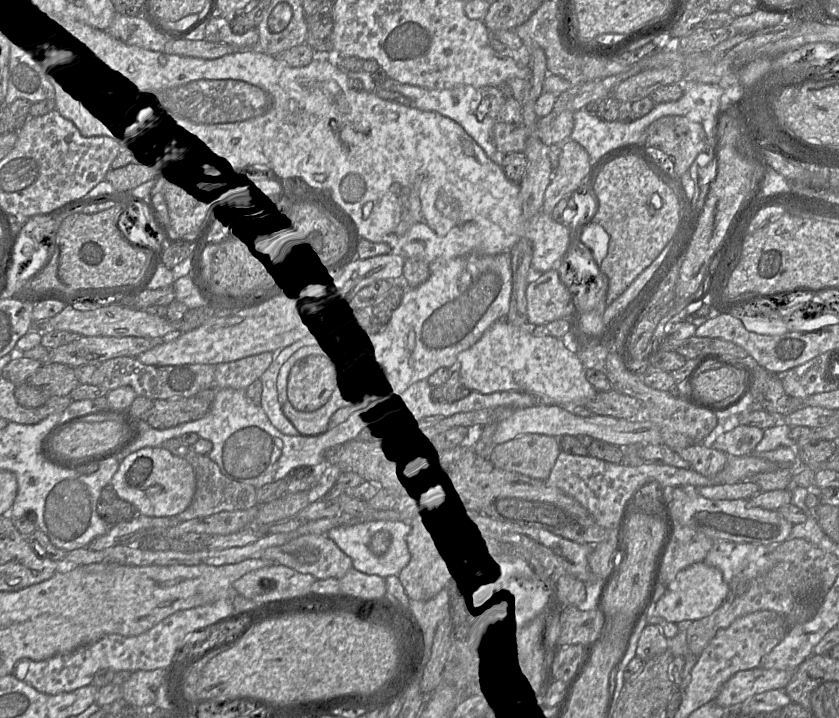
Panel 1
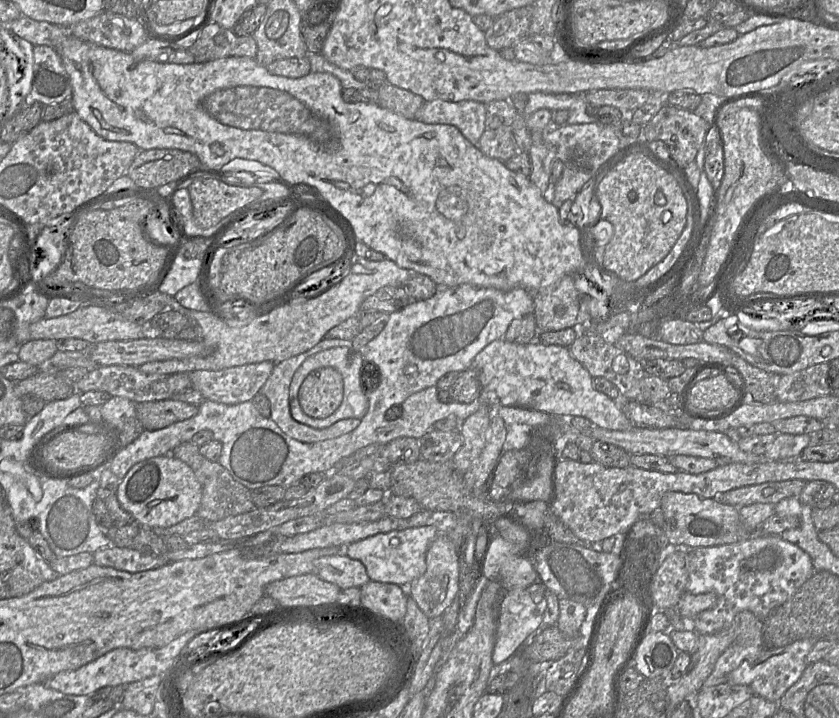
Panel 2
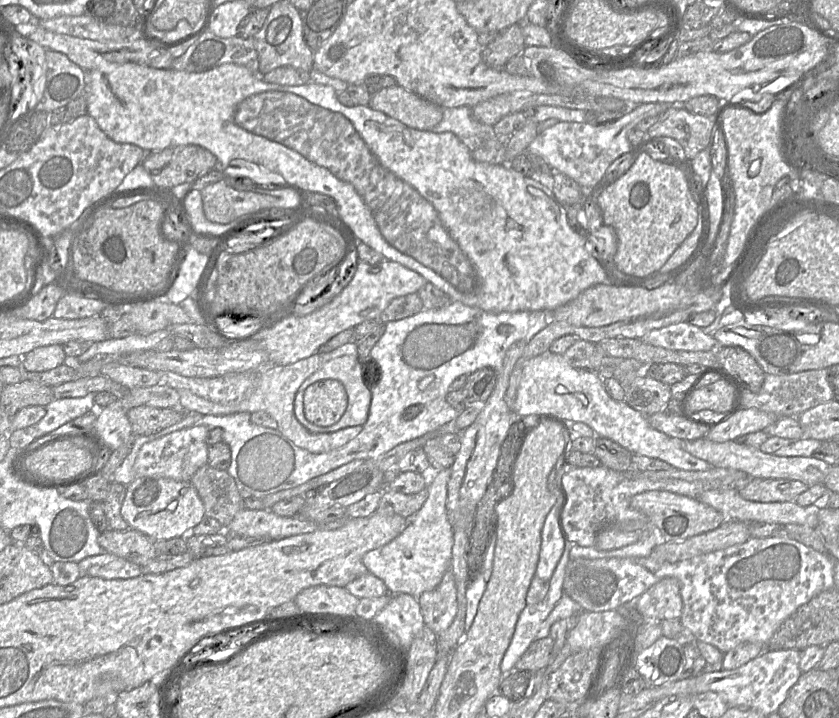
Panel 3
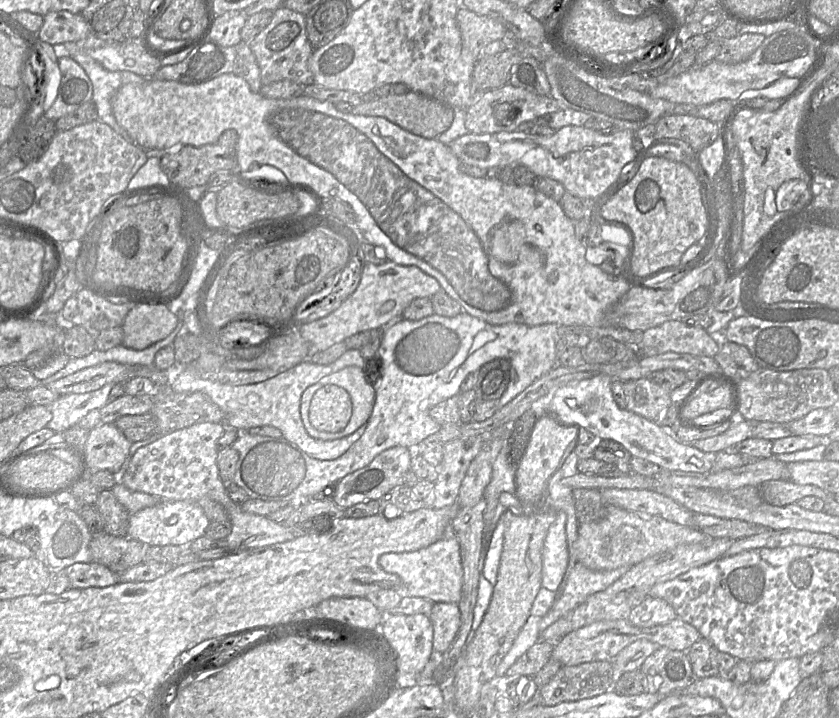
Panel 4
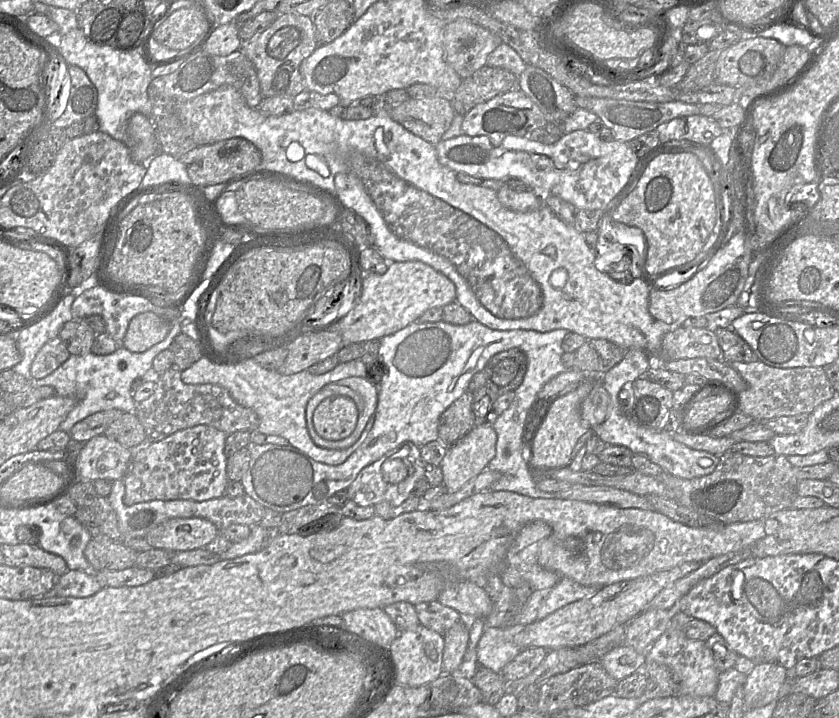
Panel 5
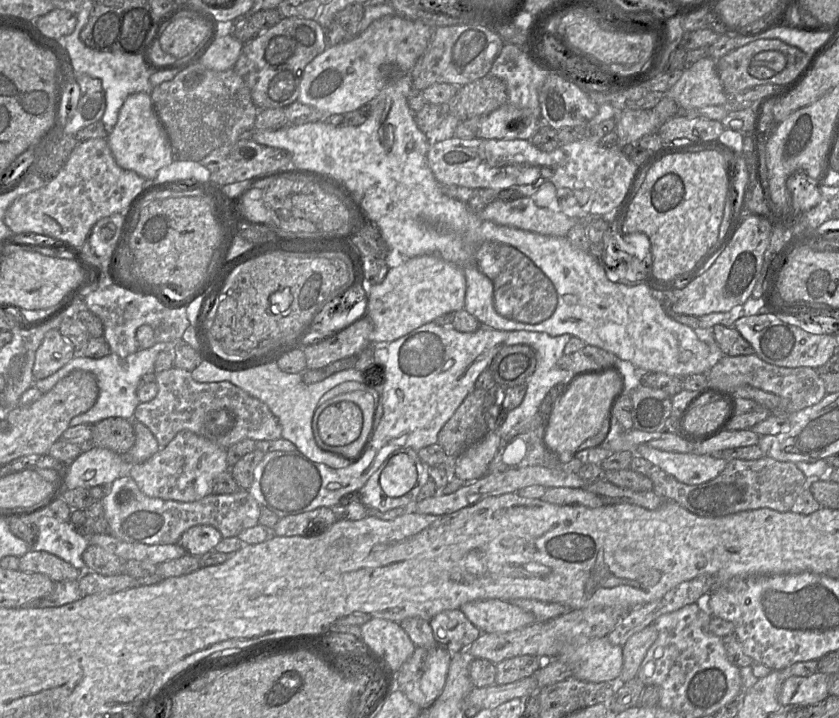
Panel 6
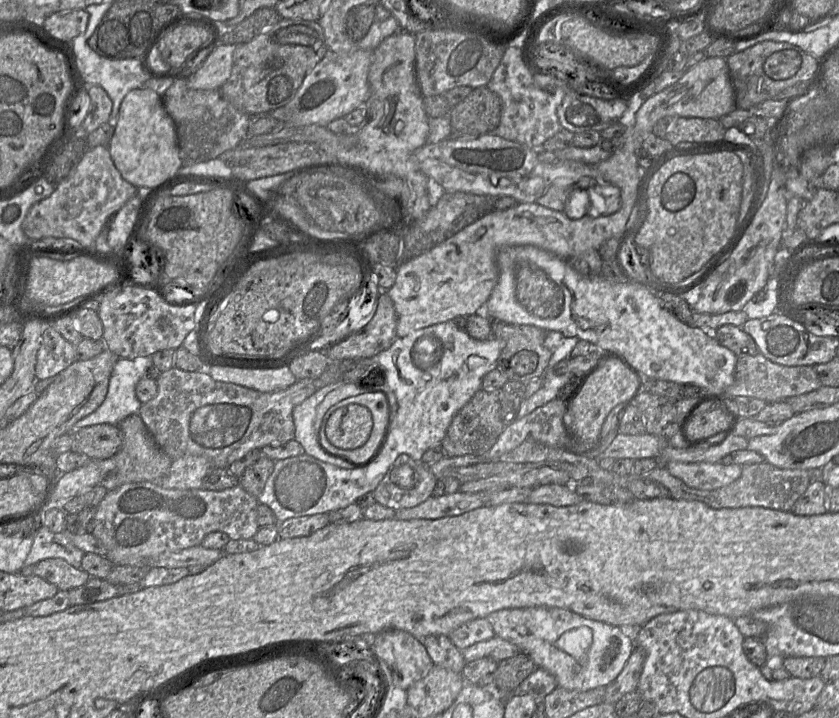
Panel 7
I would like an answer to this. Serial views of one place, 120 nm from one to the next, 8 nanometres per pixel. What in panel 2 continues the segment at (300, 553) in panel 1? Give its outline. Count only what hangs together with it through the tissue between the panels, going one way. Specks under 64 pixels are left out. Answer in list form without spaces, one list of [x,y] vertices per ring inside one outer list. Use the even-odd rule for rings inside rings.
[[[345,554],[321,557],[314,562],[314,573],[320,579],[337,585],[340,589],[361,587],[370,581],[365,566]]]

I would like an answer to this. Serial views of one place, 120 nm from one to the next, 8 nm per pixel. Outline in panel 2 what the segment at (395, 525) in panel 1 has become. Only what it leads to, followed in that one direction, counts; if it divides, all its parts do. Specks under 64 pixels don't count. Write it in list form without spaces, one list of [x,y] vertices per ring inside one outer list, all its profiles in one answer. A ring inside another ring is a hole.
[[[435,526],[412,527],[377,533],[352,542],[345,547],[345,555],[360,561],[370,580],[406,587],[426,571],[426,553],[439,534]]]

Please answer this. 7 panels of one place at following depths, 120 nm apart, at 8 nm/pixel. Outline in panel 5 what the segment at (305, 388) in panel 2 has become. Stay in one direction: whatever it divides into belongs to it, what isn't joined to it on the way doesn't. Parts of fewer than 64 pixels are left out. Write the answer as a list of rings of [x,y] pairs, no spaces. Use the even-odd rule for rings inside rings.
[[[332,395],[323,399],[313,413],[316,432],[326,440],[342,440],[355,429],[359,411],[348,396]]]

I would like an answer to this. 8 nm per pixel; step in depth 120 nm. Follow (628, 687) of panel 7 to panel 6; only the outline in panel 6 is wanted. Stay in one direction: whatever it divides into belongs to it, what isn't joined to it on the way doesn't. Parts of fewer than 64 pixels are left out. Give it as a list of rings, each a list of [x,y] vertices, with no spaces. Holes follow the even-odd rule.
[[[652,623],[634,634],[623,645],[623,666],[617,684],[624,684],[637,676],[648,650],[658,638],[658,630]]]

